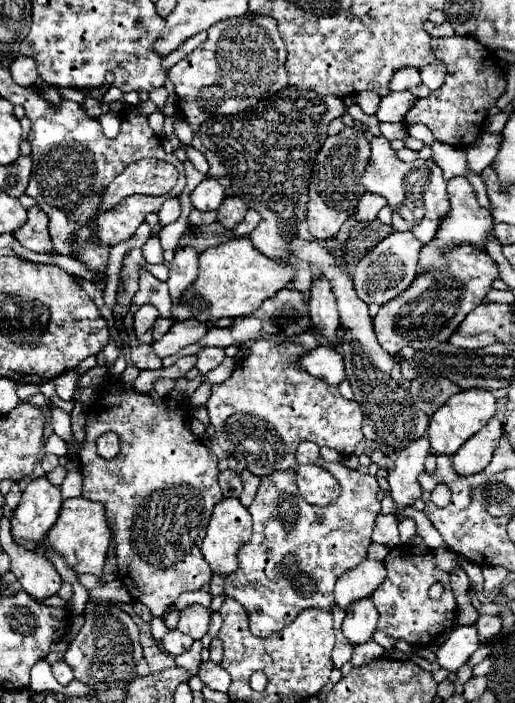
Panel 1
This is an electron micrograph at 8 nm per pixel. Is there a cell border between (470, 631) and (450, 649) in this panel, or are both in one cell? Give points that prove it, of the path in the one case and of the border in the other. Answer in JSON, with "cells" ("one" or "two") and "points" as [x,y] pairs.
{"cells":"one","points":[[460,636]]}

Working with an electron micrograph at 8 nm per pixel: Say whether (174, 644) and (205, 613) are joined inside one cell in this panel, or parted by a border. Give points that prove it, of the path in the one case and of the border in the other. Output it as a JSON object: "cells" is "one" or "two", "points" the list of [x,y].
{"cells":"two","points":[[176,629],[183,632],[183,634],[188,634],[194,641]]}

